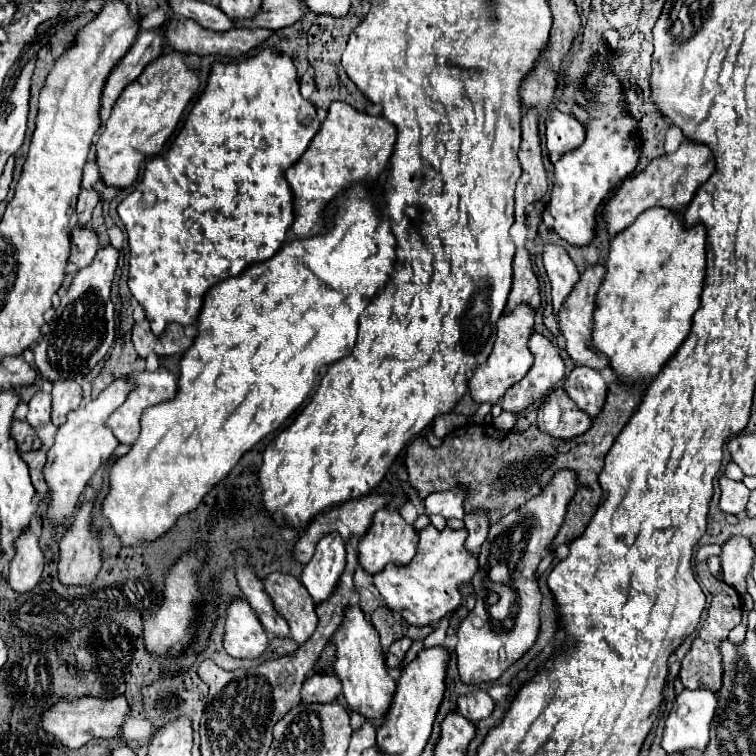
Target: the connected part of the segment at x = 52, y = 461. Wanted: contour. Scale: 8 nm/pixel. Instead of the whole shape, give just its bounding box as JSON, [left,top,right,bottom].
[44,377,136,525]

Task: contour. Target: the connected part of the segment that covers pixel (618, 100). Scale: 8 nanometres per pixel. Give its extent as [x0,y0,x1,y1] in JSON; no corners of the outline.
[548,63,640,247]

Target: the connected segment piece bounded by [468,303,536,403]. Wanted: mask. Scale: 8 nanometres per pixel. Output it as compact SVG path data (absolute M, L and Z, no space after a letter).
M520 303L520 307L516 307L514 311L502 315L498 319L498 337L494 343L494 349L492 349L488 361L484 365L480 365L476 369L476 375L472 375L472 379L468 381L470 395L474 401L496 403L514 383L518 383L530 371L534 359L528 349L528 339L534 333L534 315L536 315L534 307L528 307L528 303Z

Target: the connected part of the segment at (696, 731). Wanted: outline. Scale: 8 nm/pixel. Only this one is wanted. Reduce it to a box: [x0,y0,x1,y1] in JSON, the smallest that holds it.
[662,689,718,755]

